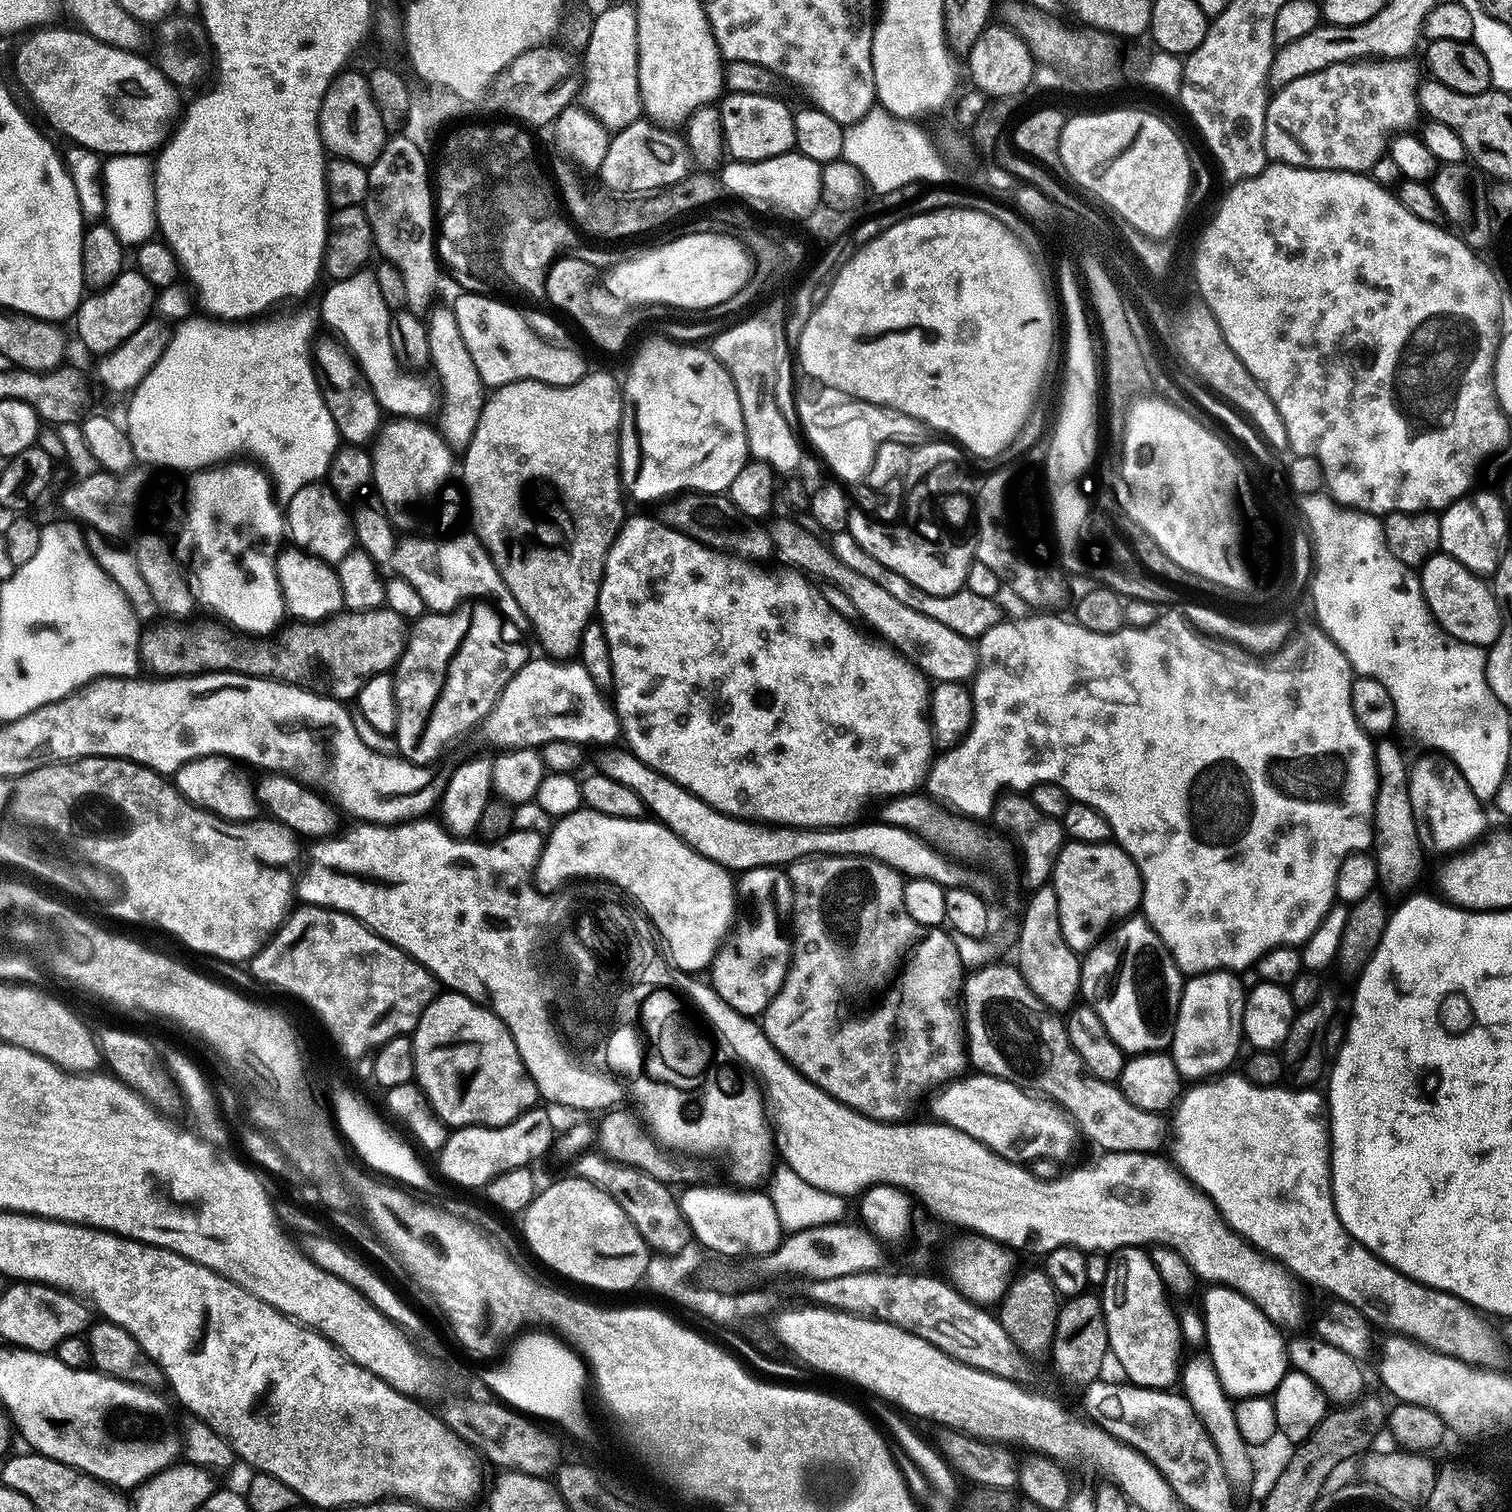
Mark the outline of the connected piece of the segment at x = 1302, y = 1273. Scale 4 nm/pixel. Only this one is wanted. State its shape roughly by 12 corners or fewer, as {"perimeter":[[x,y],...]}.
{"perimeter":[[1193,1083],[1171,1159],[1224,1221],[1377,1329],[1489,1370],[1454,1294],[1342,1226],[1325,1097]]}

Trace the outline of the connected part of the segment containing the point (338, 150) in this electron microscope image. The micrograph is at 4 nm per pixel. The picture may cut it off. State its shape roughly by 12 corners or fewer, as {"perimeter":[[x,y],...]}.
{"perimeter":[[341,71],[322,98],[320,141],[370,166],[390,139],[367,75]]}

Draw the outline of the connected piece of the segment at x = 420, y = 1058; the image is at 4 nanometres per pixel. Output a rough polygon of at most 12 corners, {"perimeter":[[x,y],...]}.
{"perimeter":[[441,991],[411,1032],[415,1083],[453,1129],[538,1104],[510,1030]]}

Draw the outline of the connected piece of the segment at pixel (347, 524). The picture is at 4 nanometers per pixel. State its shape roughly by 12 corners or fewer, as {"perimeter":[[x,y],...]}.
{"perimeter":[[327,483],[286,502],[291,543],[338,565],[357,543],[345,501]]}

